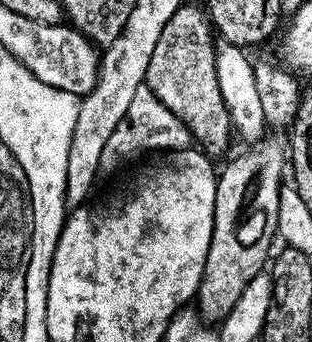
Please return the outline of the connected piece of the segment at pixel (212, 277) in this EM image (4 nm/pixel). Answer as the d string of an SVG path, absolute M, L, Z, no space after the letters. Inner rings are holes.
M270 136L246 148L223 170L221 167L216 184L212 244L208 244L208 256L196 295L196 309L207 323L221 323L232 311L248 280L267 269L272 254L270 245L274 242L274 233L280 229L278 196L284 187L282 169L287 166L288 154L283 143L281 146Z

